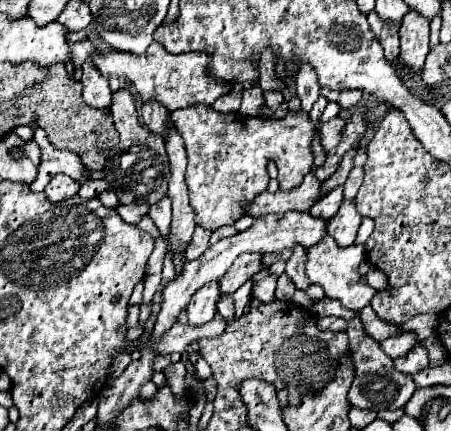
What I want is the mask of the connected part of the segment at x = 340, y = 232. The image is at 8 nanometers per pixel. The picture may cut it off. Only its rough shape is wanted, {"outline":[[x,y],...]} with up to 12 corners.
{"outline":[[342,200],[328,220],[338,246],[352,246],[362,224],[356,200]]}

